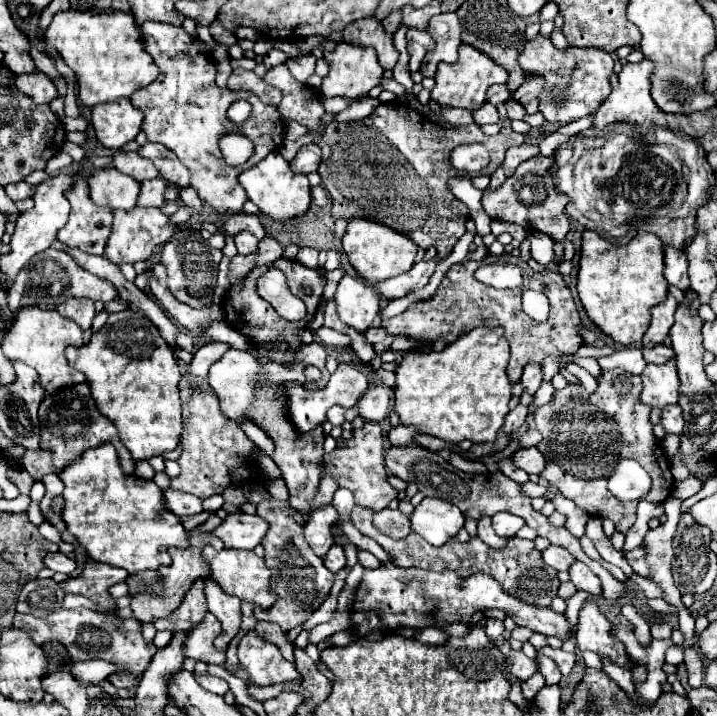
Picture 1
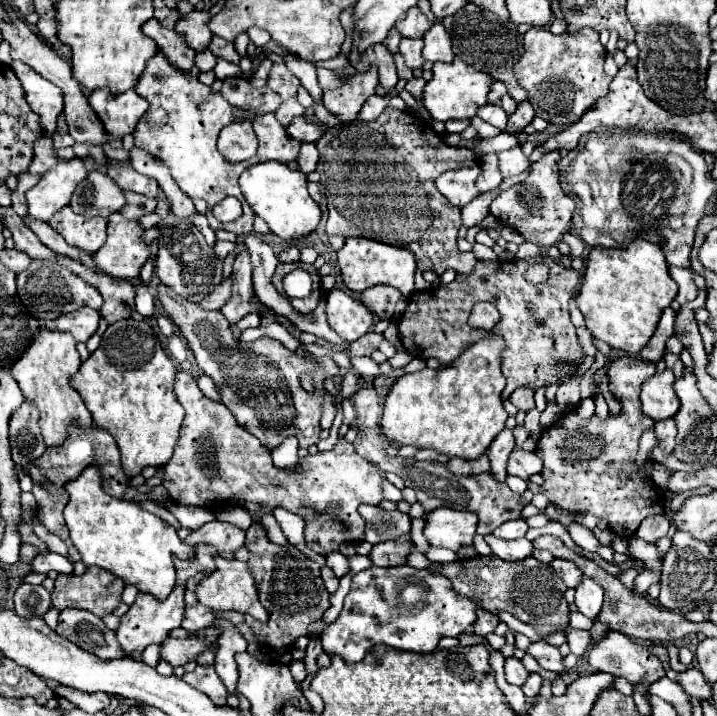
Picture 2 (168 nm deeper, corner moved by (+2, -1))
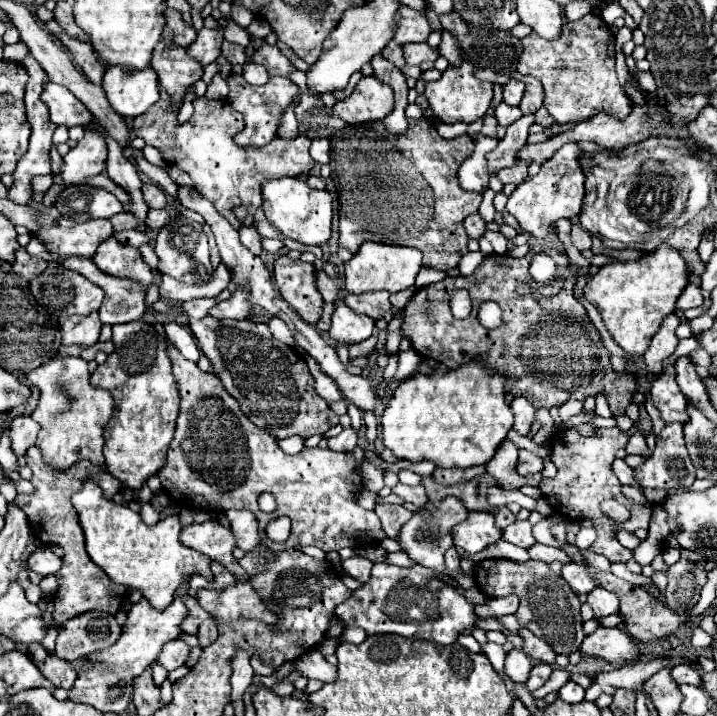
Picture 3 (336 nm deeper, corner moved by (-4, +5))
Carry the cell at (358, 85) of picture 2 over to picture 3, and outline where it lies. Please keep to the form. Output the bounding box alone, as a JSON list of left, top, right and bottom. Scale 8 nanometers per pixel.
[332,76,394,124]

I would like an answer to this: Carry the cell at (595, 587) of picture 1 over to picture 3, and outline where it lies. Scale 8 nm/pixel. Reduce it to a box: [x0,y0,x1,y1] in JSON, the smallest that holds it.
[588,586,618,616]

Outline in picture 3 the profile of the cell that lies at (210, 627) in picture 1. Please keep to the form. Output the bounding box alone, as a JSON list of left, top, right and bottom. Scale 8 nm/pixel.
[156,638,190,672]

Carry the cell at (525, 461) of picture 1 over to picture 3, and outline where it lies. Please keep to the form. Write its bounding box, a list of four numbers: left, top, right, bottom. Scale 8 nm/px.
[518,450,544,476]

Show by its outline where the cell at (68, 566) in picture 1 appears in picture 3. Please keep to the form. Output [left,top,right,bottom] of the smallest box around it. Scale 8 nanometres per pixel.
[28,548,62,576]

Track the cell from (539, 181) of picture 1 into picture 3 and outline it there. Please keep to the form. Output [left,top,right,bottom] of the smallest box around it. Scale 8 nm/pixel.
[506,144,584,238]

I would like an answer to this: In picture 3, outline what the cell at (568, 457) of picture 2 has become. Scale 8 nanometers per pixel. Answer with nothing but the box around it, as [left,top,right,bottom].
[540,404,652,562]

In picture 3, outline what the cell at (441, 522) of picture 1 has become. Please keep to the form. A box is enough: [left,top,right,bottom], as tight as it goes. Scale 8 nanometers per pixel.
[452,512,500,554]

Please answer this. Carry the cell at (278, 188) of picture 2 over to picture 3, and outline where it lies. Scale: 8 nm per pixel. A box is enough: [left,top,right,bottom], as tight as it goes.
[262,176,332,244]

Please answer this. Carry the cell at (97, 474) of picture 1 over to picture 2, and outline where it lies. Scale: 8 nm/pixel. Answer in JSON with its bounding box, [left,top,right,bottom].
[64,466,194,600]

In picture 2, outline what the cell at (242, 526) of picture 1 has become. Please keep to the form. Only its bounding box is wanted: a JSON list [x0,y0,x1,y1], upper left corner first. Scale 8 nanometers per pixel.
[184,522,246,560]

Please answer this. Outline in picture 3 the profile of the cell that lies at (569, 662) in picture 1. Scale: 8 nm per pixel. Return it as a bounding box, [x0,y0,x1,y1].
[520,628,556,664]

